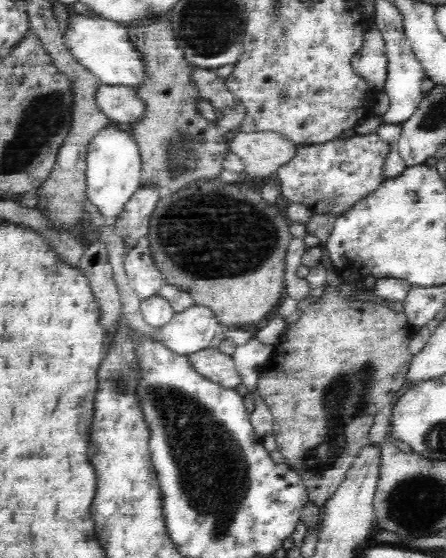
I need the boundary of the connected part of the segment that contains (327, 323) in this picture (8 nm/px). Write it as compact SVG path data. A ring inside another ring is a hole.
M318 213L313 214L306 225L306 232L314 234L320 240L322 254L319 262L324 263L328 269L324 290L317 302L308 304L301 311L290 331L281 336L275 346L275 355L259 372L257 381L258 395L264 399L273 417L273 435L277 449L282 453L285 463L302 478L307 499L318 507L324 507L325 501L334 495L356 459L358 450L369 442L368 433L376 412L394 398L396 393L404 390L405 375L413 358L408 350L411 328L402 312L382 304L377 305L373 301L347 299L339 293L342 279L335 272L324 247L335 221L336 216Z

